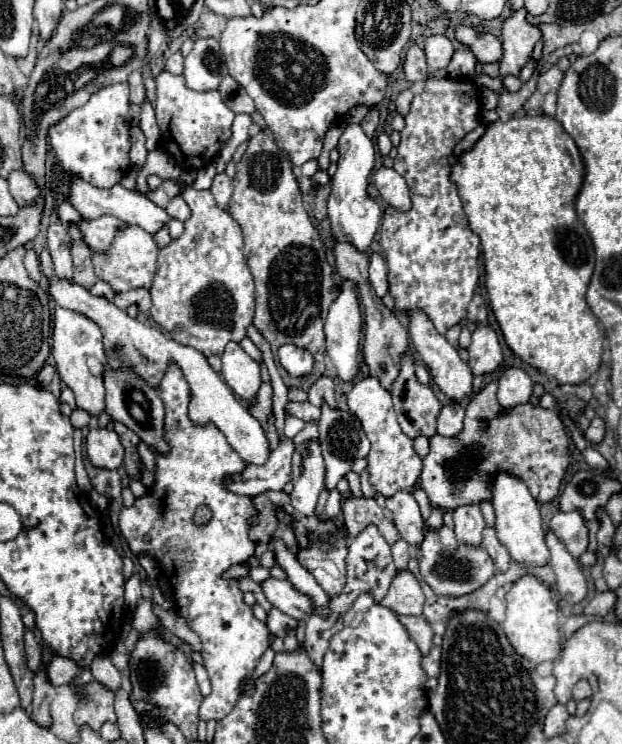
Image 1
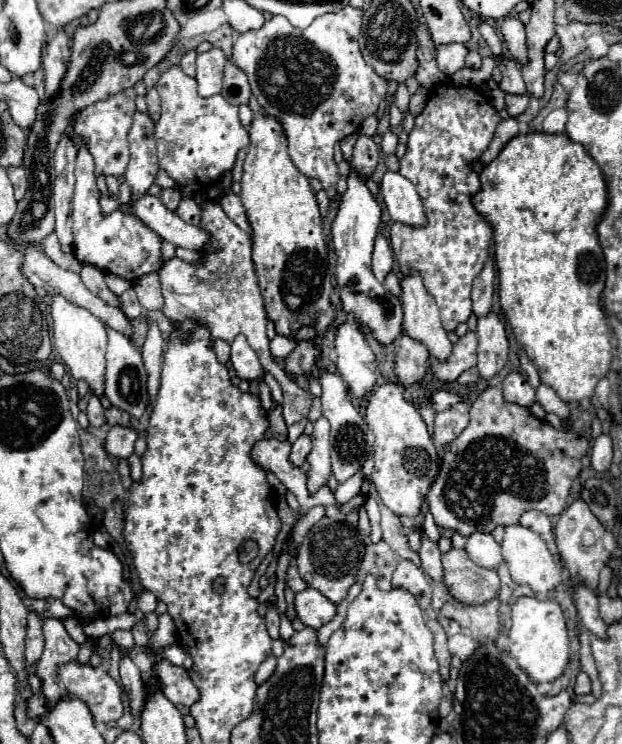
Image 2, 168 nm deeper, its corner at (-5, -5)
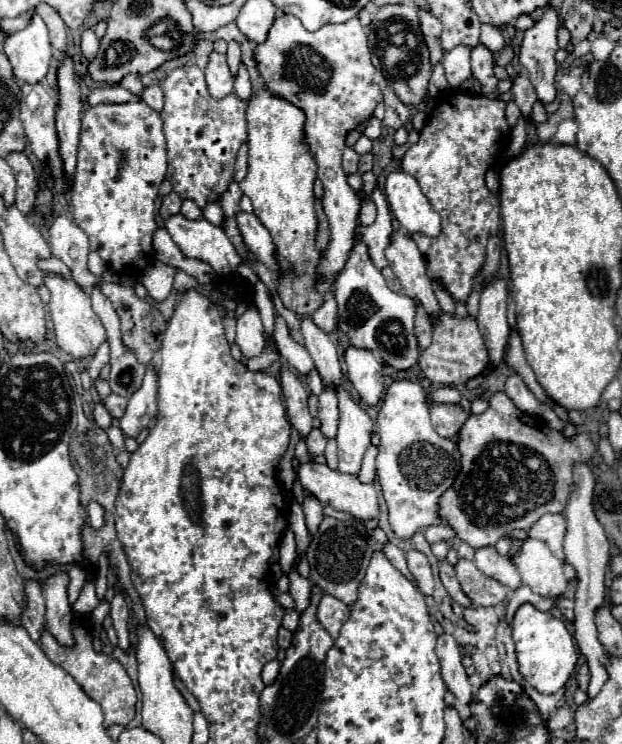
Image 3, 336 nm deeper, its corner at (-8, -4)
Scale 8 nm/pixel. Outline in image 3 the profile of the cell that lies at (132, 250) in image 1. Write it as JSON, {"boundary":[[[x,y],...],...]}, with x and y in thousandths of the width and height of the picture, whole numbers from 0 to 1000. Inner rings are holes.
{"boundary":[[[232,136],[196,141],[154,141],[135,149],[122,238],[113,259],[113,284],[119,300],[141,316],[145,335],[154,337],[180,359],[180,364],[199,372],[219,375],[244,353],[244,316],[254,308],[248,292],[248,270],[254,265],[254,251],[264,238],[267,200],[260,160],[254,149],[238,144]]]}

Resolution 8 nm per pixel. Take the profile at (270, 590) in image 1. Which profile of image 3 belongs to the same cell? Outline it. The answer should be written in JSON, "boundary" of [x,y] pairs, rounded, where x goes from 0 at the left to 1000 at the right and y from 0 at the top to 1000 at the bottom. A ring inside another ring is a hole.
{"boundary":[[[527,797],[518,800],[518,805],[511,810],[511,835],[537,859],[543,856],[543,848],[559,827],[563,827],[563,816],[556,810],[550,810],[547,805],[540,805]]]}

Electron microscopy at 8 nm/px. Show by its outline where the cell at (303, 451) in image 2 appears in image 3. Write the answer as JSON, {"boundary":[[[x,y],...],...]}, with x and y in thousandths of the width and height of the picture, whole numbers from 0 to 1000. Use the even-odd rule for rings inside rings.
{"boundary":[[[502,577],[492,587],[492,598],[495,598],[495,612],[518,612],[521,603],[524,603],[524,595],[527,590],[514,582],[514,577]]]}

